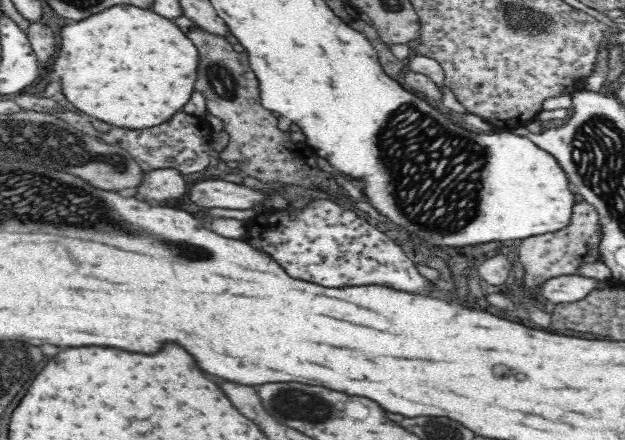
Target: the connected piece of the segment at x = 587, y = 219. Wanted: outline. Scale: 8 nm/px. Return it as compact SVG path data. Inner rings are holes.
M575 202L575 218L571 224L555 234L545 234L545 236L533 236L521 242L519 246L519 260L523 264L523 288L531 292L533 288L539 288L545 280L549 278L559 278L559 276L573 276L579 266L583 264L595 264L601 262L599 256L599 220L597 220L597 210L587 204L587 202Z

